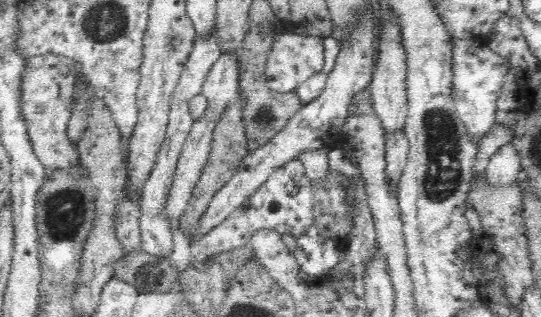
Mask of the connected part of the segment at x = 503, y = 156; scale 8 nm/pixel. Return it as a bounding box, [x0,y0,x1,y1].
[485,143,522,184]

